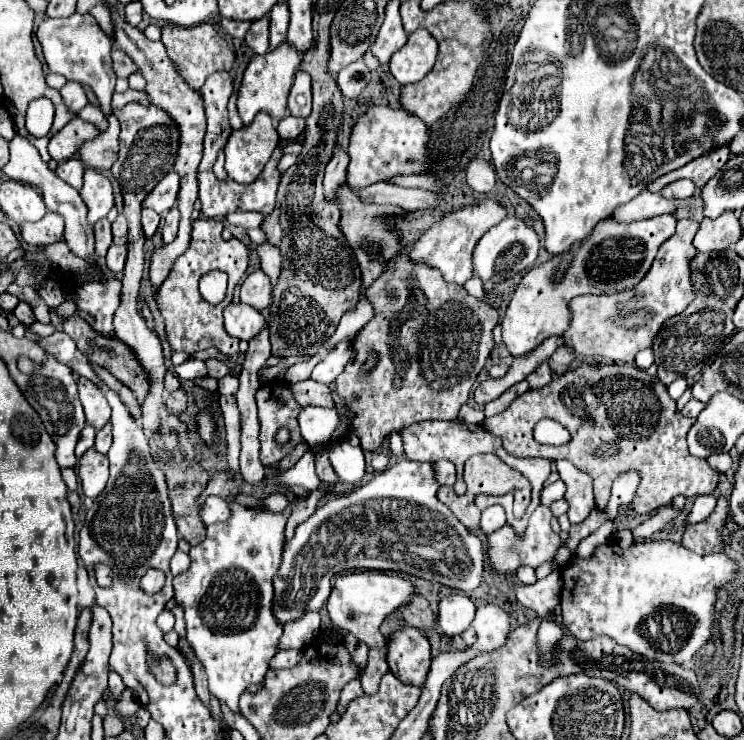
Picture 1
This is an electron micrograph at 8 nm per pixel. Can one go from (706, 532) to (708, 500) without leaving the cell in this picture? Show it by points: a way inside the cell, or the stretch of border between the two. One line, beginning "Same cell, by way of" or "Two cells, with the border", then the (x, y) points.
Two cells, with the border (684, 526), (696, 525), (706, 520), (715, 510), (717, 498)

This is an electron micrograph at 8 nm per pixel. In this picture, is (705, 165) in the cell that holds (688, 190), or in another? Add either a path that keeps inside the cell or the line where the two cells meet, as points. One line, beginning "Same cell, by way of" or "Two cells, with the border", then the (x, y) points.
Two cells, with the border (660, 193), (668, 184), (672, 184), (672, 182), (675, 182), (676, 180), (683, 179), (691, 180), (696, 185), (696, 188)

